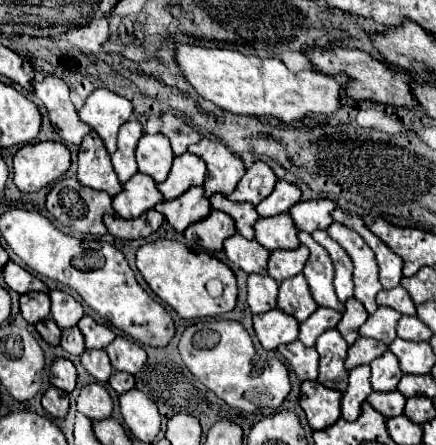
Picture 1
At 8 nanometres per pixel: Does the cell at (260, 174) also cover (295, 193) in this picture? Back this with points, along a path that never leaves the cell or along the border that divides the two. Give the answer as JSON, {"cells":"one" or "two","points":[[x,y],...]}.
{"cells":"two","points":[[256,207],[259,205],[259,202],[262,202],[271,194],[278,180]]}

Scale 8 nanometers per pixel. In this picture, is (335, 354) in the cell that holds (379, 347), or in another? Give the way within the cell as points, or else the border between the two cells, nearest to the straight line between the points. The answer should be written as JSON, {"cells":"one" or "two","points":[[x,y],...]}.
{"cells":"two","points":[[349,346],[347,357],[345,360],[345,368],[349,371]]}

